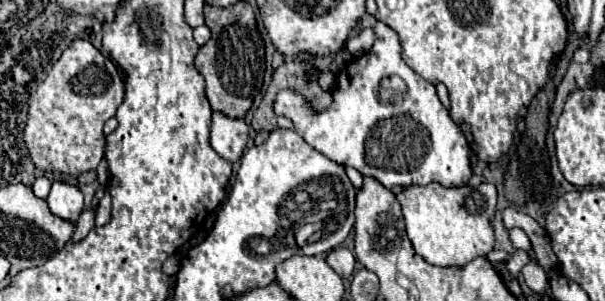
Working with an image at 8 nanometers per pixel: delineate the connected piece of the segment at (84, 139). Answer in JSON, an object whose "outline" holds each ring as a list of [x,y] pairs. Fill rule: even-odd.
{"outline":[[[73,41],[53,65],[47,79],[39,83],[37,91],[31,95],[23,139],[33,165],[41,173],[71,177],[95,171],[103,159],[103,125],[107,119],[115,117],[117,107],[123,103],[123,93],[125,85],[117,65],[89,41]]]}

